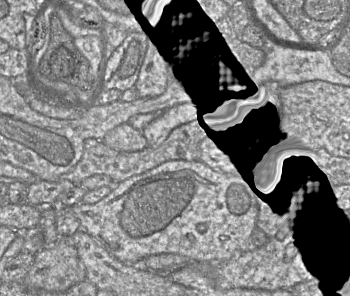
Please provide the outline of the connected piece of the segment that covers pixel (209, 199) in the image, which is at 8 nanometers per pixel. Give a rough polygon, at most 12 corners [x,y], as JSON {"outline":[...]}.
{"outline":[[170,160],[69,208],[115,258],[253,250],[255,177]]}

